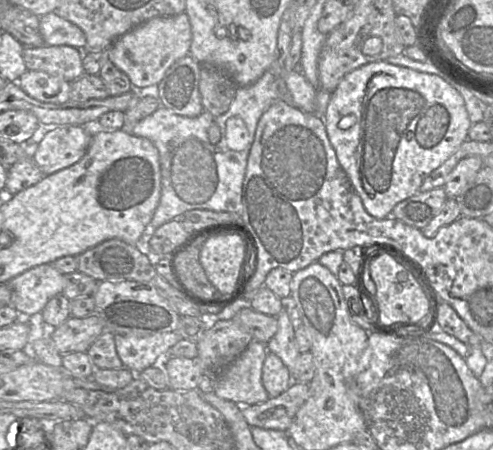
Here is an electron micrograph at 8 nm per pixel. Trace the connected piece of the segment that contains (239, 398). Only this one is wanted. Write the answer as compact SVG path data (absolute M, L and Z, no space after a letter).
M252 341L247 348L214 379L214 392L241 407L270 399L262 383L267 344Z

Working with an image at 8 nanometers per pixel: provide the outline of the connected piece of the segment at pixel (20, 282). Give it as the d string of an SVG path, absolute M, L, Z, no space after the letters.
M41 264L19 274L4 284L9 286L11 291L10 306L14 307L21 317L29 317L42 312L52 297L62 294L66 285L66 277L53 264Z

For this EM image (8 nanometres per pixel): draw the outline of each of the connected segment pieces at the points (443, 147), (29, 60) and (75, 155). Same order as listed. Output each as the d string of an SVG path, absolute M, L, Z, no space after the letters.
M370 62L347 73L332 92L323 116L337 159L367 212L385 219L395 205L415 195L424 179L468 139L472 126L461 94L440 76L411 68Z
M66 45L26 46L23 49L26 69L43 71L69 83L84 75L82 58L82 51Z
M58 125L45 134L29 156L48 176L78 162L87 152L91 139L90 131L80 125Z

